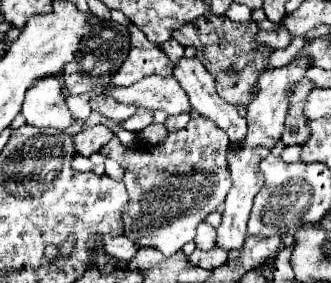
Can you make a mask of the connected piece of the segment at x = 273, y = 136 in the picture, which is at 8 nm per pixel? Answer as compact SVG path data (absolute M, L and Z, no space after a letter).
M310 57L294 59L286 67L280 69L268 69L260 75L256 83L256 93L250 105L246 107L246 121L248 121L248 133L242 141L234 141L228 145L228 165L232 173L232 187L226 195L226 209L222 213L222 223L216 229L218 239L216 245L232 251L232 249L242 249L244 239L246 239L246 223L248 215L252 209L252 201L258 195L260 187L264 185L264 175L258 169L258 163L270 153L274 143L280 139L282 129L284 129L284 119L288 113L288 99L292 95L292 87L306 75L310 67Z

